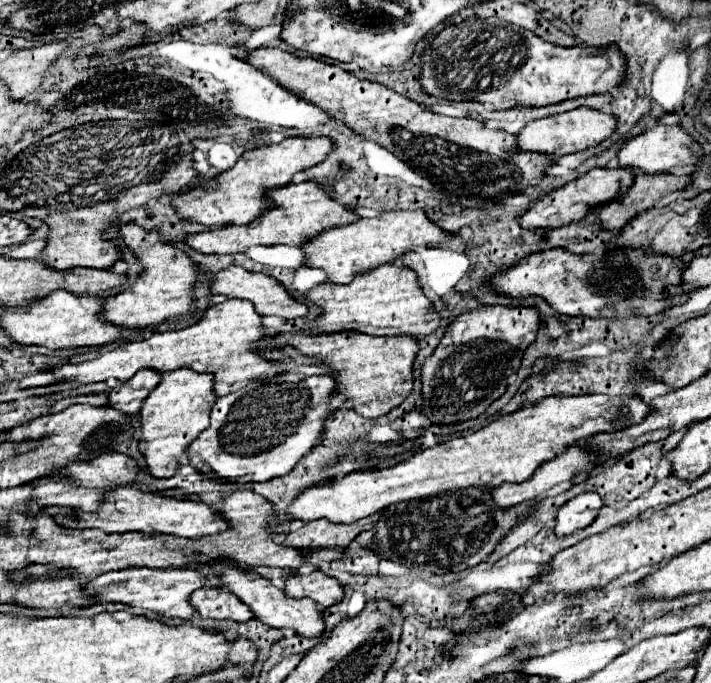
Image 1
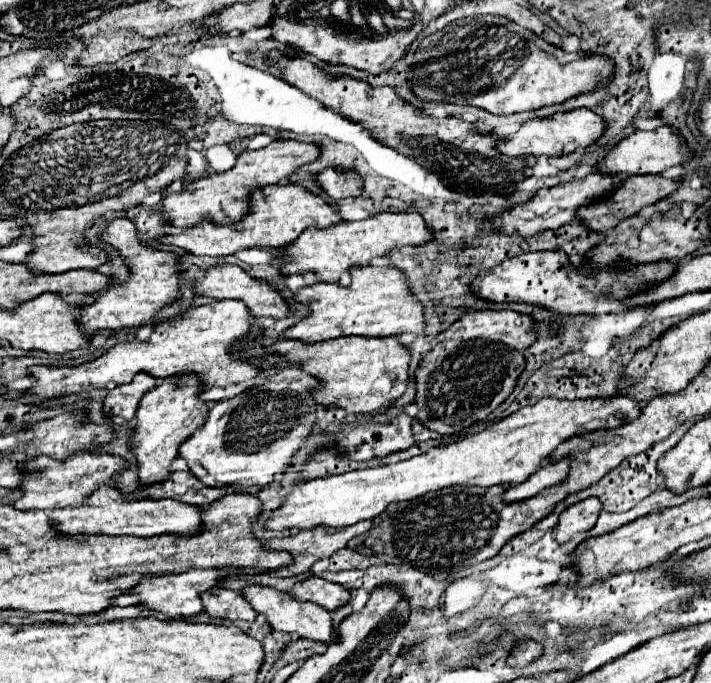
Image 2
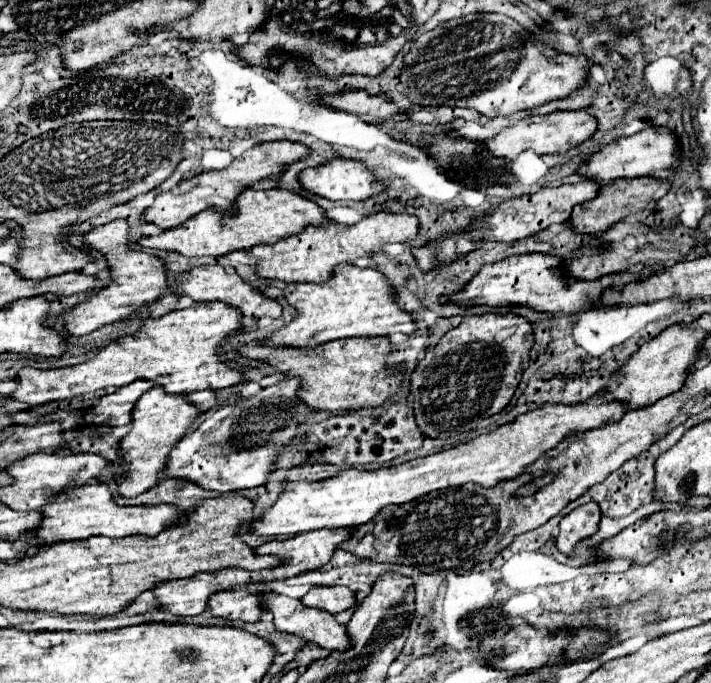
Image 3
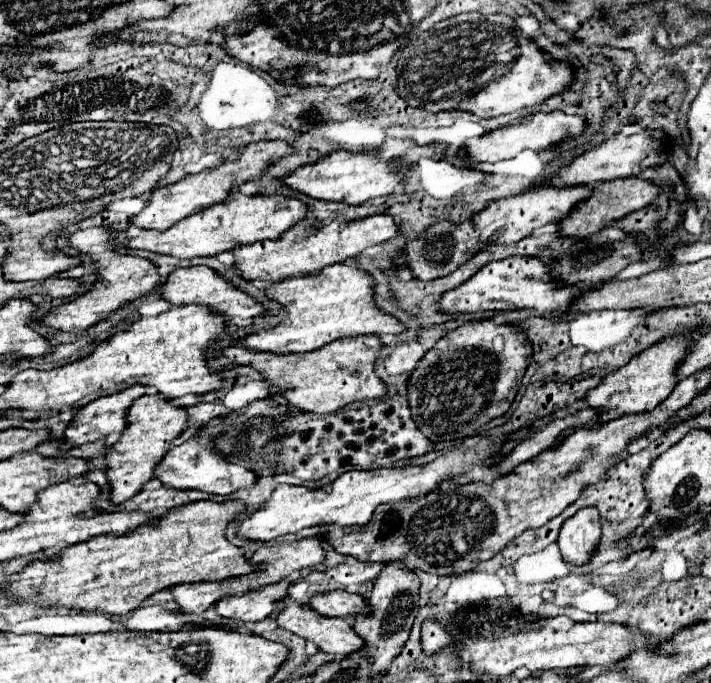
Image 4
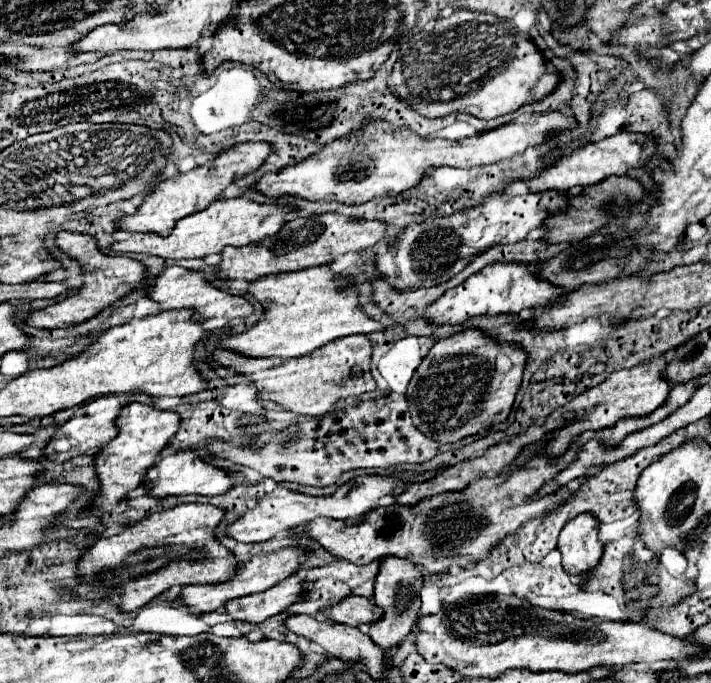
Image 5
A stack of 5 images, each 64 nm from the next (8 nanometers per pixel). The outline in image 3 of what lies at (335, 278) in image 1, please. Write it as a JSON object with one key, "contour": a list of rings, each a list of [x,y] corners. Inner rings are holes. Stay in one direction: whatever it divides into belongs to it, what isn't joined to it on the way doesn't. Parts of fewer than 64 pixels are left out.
{"contour":[[[376,212],[366,216],[362,222],[348,226],[330,222],[328,226],[308,226],[300,236],[290,236],[274,246],[254,248],[254,256],[260,258],[256,272],[262,278],[284,280],[284,282],[326,282],[332,278],[338,264],[354,264],[356,258],[372,256],[376,248],[392,242],[412,242],[418,236],[420,224],[416,216],[410,214],[386,214]]]}

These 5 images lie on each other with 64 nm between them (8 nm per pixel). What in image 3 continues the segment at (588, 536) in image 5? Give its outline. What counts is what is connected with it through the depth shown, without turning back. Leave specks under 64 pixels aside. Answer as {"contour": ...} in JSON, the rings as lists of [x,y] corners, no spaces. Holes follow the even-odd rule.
{"contour":[[[596,502],[582,504],[576,510],[568,512],[560,520],[560,534],[556,538],[558,550],[562,550],[564,554],[570,554],[578,540],[596,532],[598,522],[600,522],[600,508]]]}

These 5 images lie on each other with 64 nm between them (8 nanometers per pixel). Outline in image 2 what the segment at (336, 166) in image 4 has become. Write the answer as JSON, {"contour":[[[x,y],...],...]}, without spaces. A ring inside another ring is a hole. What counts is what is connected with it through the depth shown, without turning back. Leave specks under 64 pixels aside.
{"contour":[[[326,168],[318,176],[318,184],[332,196],[334,200],[352,198],[362,192],[362,184],[354,172],[336,172],[334,168]]]}

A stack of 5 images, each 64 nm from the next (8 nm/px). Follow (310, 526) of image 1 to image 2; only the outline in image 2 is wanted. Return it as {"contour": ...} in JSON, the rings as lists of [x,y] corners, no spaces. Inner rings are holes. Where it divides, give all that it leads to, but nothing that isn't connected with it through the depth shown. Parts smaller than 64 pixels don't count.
{"contour":[[[364,520],[360,524],[348,526],[348,528],[332,528],[332,526],[314,526],[308,530],[300,530],[298,534],[286,536],[286,538],[274,538],[268,540],[268,548],[272,550],[286,550],[294,556],[294,562],[290,566],[284,566],[276,570],[276,576],[294,576],[308,572],[308,568],[322,558],[330,558],[336,550],[346,548],[346,544],[368,532],[372,528],[372,520]]]}

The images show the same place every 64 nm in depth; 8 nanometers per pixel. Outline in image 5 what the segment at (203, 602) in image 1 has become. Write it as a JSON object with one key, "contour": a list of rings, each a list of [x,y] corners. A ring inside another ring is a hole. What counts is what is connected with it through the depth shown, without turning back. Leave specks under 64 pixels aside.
{"contour":[[[296,574],[288,576],[280,584],[260,592],[260,594],[248,594],[242,598],[228,600],[224,604],[226,616],[232,620],[242,620],[242,622],[264,622],[266,618],[284,612],[290,604],[298,602],[302,596],[302,586],[304,580],[300,580]]]}

